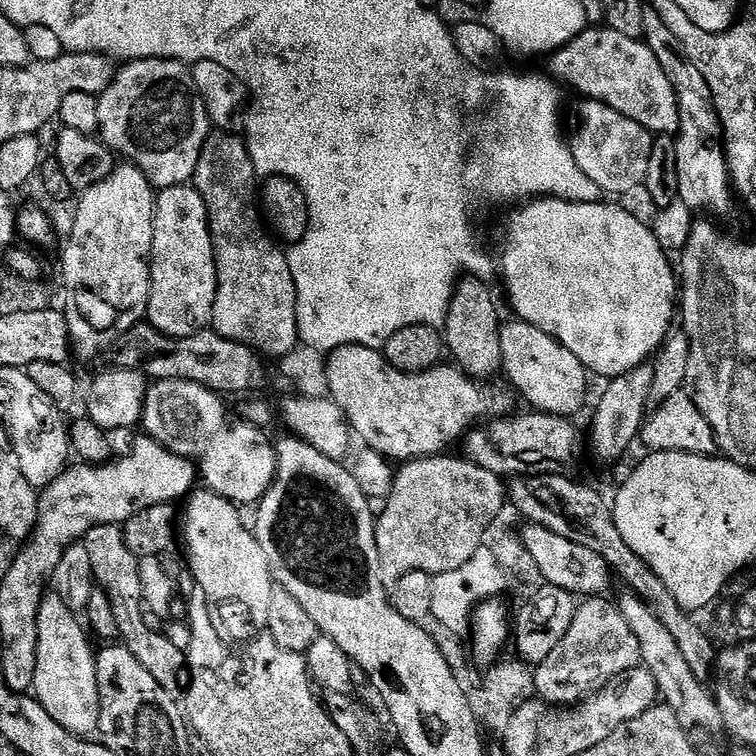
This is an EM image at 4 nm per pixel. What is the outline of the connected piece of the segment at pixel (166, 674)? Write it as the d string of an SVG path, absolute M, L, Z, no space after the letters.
M115 524L98 526L87 532L82 542L86 546L86 554L90 554L90 566L94 570L97 589L109 596L115 621L118 622L119 643L128 648L130 654L138 658L138 662L142 662L143 668L153 676L158 686L162 686L162 690L179 693L180 675L184 672L184 664L186 668L186 653L168 641L164 632L154 633L145 627L143 616L146 609L139 573L140 561L134 554L130 554L123 527Z

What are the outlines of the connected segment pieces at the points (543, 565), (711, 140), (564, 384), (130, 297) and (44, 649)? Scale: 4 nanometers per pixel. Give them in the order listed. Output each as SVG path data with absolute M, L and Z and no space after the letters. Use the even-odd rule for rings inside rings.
M525 523L525 528L518 532L521 543L530 552L534 565L542 572L546 584L553 584L562 590L571 592L577 598L591 598L604 596L607 588L614 581L607 561L594 554L594 551L580 546L576 542L570 542L559 534L554 534L544 526Z
M648 10L644 13L642 39L650 50L654 50L654 58L658 58L662 74L666 74L666 78L670 80L678 104L680 128L674 134L677 197L686 207L691 208L693 213L707 214L712 218L728 216L732 212L734 189L732 177L728 175L728 158L724 155L722 143L724 128L720 125L720 116L716 113L716 103L712 100L710 86L706 86L706 78L702 78L696 67L684 57L674 34L666 30L662 18L658 18L654 11Z
M519 318L513 324L505 323L500 330L503 375L508 375L511 387L521 392L537 412L549 412L551 416L575 417L575 412L584 404L588 392L590 373L566 346L562 346L550 334L538 330L538 326L528 324Z
M120 162L115 165L112 173L102 182L90 186L79 197L80 205L74 208L75 220L73 232L69 234L66 243L63 245L64 257L60 260L60 272L64 275L64 305L62 311L68 323L68 334L71 343L74 345L74 352L80 356L100 356L107 348L115 349L127 337L128 333L141 323L148 314L148 299L152 289L152 243L154 242L154 214L156 213L157 193L152 184L142 174L142 170L135 168L133 164Z
M50 592L45 595L38 614L38 663L32 683L33 695L41 706L60 726L76 736L88 738L99 731L101 698L98 697L97 666L95 649L92 648L87 629L78 622L79 617L62 602L60 595Z

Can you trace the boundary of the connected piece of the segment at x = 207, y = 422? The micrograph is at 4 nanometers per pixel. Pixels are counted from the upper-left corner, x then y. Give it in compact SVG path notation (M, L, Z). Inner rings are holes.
M157 380L151 385L144 403L143 431L154 442L158 442L166 450L192 461L198 469L199 479L209 492L232 501L237 506L243 504L259 505L260 499L270 490L272 479L276 477L276 449L273 441L263 427L243 422L232 421L228 417L228 408L221 397L211 392L198 382L185 380Z

